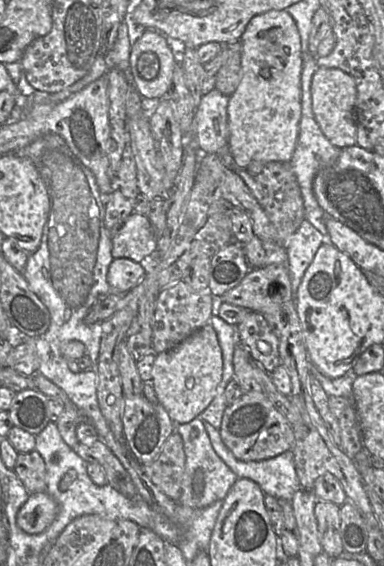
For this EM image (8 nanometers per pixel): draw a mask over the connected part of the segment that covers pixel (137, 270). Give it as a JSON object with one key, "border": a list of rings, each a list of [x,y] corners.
{"border":[[[114,258],[107,274],[111,291],[127,292],[137,286],[147,270],[138,262],[127,258]]]}

